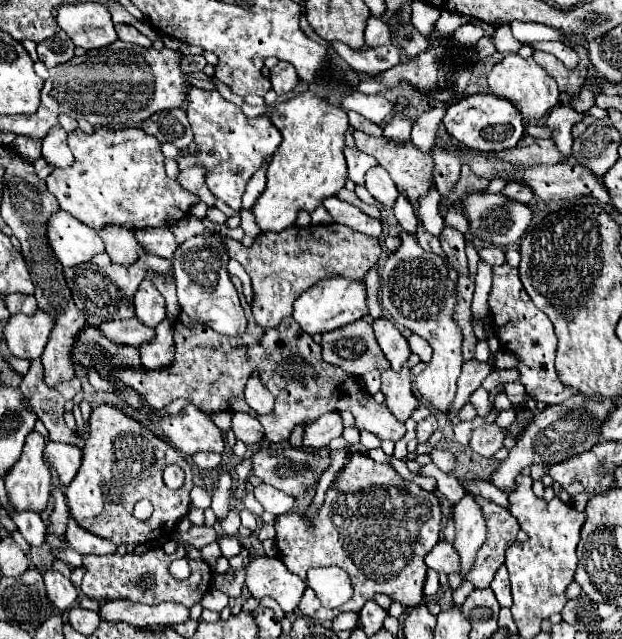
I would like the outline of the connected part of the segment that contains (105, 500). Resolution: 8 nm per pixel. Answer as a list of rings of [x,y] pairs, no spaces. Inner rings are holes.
[[[97,406],[89,418],[89,436],[85,438],[83,464],[65,488],[65,498],[71,518],[87,532],[107,538],[117,546],[147,544],[165,532],[171,534],[181,518],[189,512],[189,492],[193,488],[191,464],[169,444],[157,438],[149,428],[141,426],[137,420],[125,416],[113,406]],[[177,464],[185,470],[185,486],[171,490],[163,484],[161,472],[165,466]],[[119,472],[137,472],[135,478],[123,478]],[[141,498],[153,504],[153,516],[147,520],[137,520],[133,516],[133,506]]]

